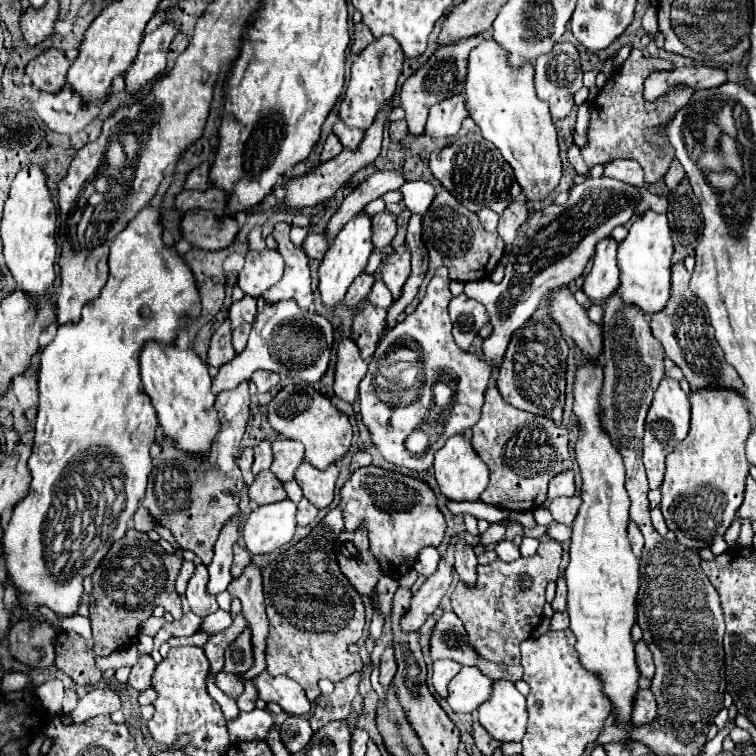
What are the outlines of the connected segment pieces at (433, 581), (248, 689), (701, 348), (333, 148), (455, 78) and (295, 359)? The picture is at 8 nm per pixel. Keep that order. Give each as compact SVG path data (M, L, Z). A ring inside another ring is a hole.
M460 532L452 536L446 554L440 558L438 568L434 574L428 576L428 580L420 586L420 590L412 596L412 606L408 614L402 620L402 630L418 630L426 618L438 608L440 600L448 592L452 584L452 572L454 572L454 546L458 540L464 540L466 546L474 548L480 544L480 534L470 534L470 532Z
M252 680L244 682L244 690L242 690L242 694L238 696L238 700L236 700L236 702L238 702L238 708L244 710L244 712L250 712L250 710L256 708L256 700L258 700L258 694L256 694L254 682L252 682Z
M684 262L674 264L672 266L672 298L668 300L662 312L652 314L650 318L652 334L664 346L666 358L670 358L684 372L684 378L690 382L692 390L718 384L718 386L728 386L742 392L740 376L726 362L724 352L720 350L714 338L712 324L708 322L708 308L704 306L704 302L700 302L700 298L696 298L696 294L692 294L692 290L688 288L688 282L690 282L690 272L686 270Z
M330 134L330 136L326 138L326 142L324 142L324 150L322 150L322 154L320 154L320 160L326 162L326 160L338 156L340 152L342 152L342 144L340 144L340 140L336 138L336 134Z
M482 36L470 38L460 44L452 46L442 46L440 50L434 52L434 56L418 66L418 70L404 82L402 92L400 92L400 104L406 110L406 122L408 122L408 132L410 134L422 134L424 124L428 118L428 108L444 98L450 98L452 94L458 94L464 90L464 78L466 78L466 64L468 64L468 54L474 46L478 46Z
M260 298L258 314L252 324L246 348L244 352L236 354L232 362L220 366L218 374L212 378L212 394L218 396L224 390L236 388L240 382L248 380L252 372L260 368L276 372L282 378L314 384L324 376L328 368L330 350L332 350L332 324L324 316L310 310L300 310L300 306L296 306L296 302L292 300L268 302Z

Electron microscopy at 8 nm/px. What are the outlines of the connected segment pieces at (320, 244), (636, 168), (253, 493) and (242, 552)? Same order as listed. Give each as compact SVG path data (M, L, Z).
M308 234L306 240L302 242L302 248L310 260L322 260L326 252L326 242L322 234Z
M616 160L616 162L608 162L604 176L628 182L632 186L644 186L644 170L638 162L632 160Z
M262 470L260 474L256 474L254 482L248 486L248 496L252 502L262 506L262 504L284 500L286 492L282 488L282 482L276 480L270 470Z
M238 542L232 546L232 550L234 550L234 562L232 562L232 574L234 574L234 578L238 578L240 574L242 574L242 570L252 562L252 556L246 552L246 548L244 546L240 546Z

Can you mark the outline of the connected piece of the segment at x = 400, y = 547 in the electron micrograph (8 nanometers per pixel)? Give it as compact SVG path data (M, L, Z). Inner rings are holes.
M366 466L356 470L340 490L340 508L344 514L344 528L366 528L370 550L378 558L380 568L388 576L406 574L420 548L438 546L444 538L446 522L436 506L436 496L422 480L402 476L378 466Z

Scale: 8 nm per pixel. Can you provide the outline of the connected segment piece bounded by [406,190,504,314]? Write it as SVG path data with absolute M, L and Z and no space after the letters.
M440 190L434 198L428 214L424 216L424 246L430 254L430 268L426 272L426 278L418 290L418 296L410 302L406 308L406 314L412 314L420 300L424 298L424 290L438 266L446 266L450 270L450 278L458 282L470 282L470 280L484 280L492 274L498 260L504 256L504 242L500 242L500 236L494 232L486 232L480 226L480 220L474 212L464 208L448 190Z

